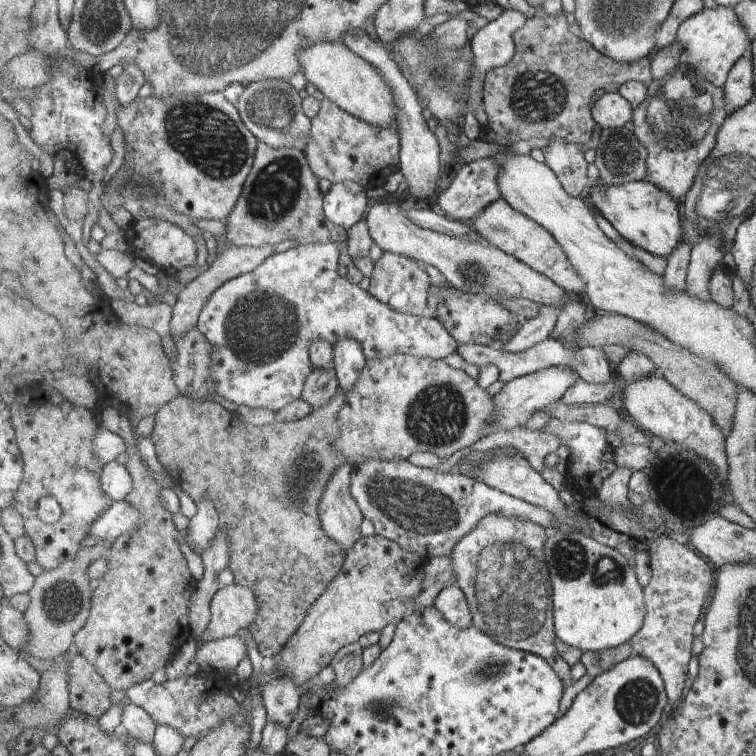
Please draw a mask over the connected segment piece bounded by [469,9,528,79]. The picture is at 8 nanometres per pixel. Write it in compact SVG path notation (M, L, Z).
M503 9L500 16L494 21L490 21L471 38L469 45L476 56L474 66L476 74L480 75L481 79L485 79L488 72L495 70L497 67L504 67L513 60L515 50L517 50L515 48L516 34L527 25L527 19L525 14L518 10Z

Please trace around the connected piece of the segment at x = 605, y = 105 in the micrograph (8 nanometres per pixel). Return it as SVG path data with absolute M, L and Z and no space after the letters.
M620 91L605 92L593 107L594 119L603 130L619 129L634 118L634 106Z

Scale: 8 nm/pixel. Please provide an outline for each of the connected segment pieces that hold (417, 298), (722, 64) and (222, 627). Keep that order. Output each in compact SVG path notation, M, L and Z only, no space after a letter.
M382 251L381 257L373 263L373 274L369 277L366 291L398 311L421 316L425 312L425 308L429 307L428 301L431 291L429 287L431 286L431 278L422 264L423 262L407 255Z
M717 5L716 8L705 7L700 13L681 23L677 40L684 44L688 64L695 69L697 76L704 77L721 88L726 85L729 73L737 61L750 52L752 42L736 9L723 5Z
M244 585L220 587L210 602L212 616L202 635L203 641L234 637L241 628L250 628L258 615L259 601Z

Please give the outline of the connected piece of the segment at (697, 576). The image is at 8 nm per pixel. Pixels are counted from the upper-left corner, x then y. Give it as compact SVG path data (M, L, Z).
M668 536L652 543L649 550L652 578L644 588L646 613L641 630L632 638L635 655L652 660L660 670L671 703L676 706L683 698L689 678L689 662L693 658L695 624L703 619L709 601L709 592L715 587L713 568L703 556L693 552Z

